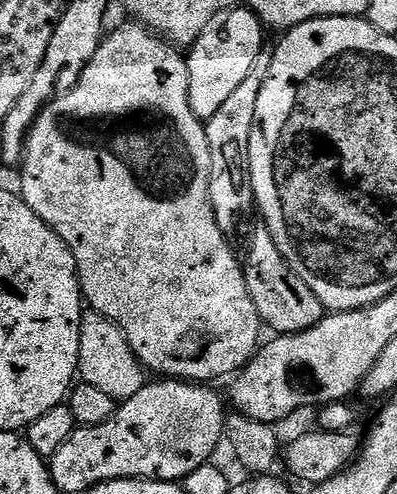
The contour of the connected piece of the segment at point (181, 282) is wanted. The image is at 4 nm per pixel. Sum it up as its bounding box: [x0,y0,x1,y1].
[20,22,263,382]

